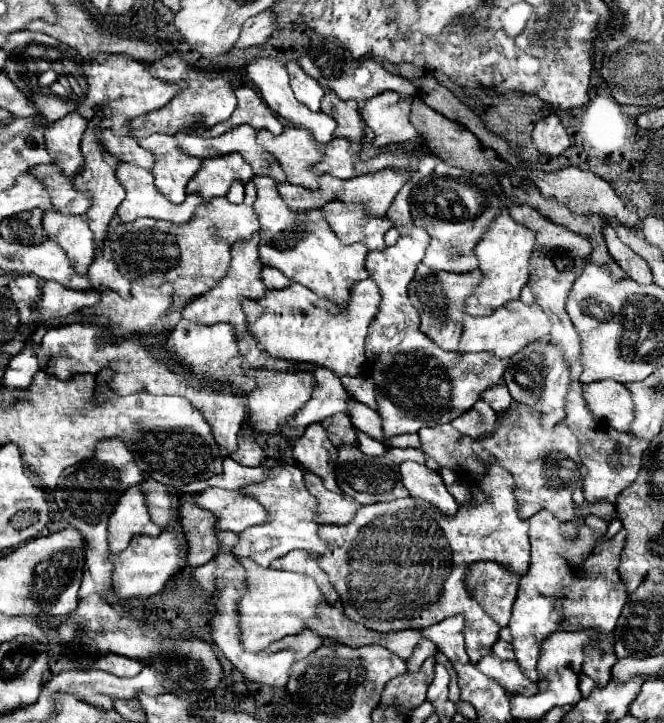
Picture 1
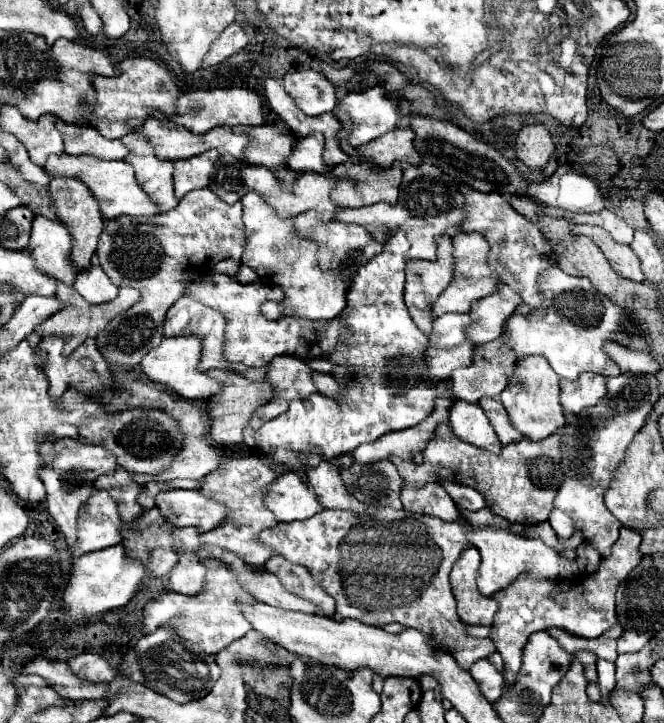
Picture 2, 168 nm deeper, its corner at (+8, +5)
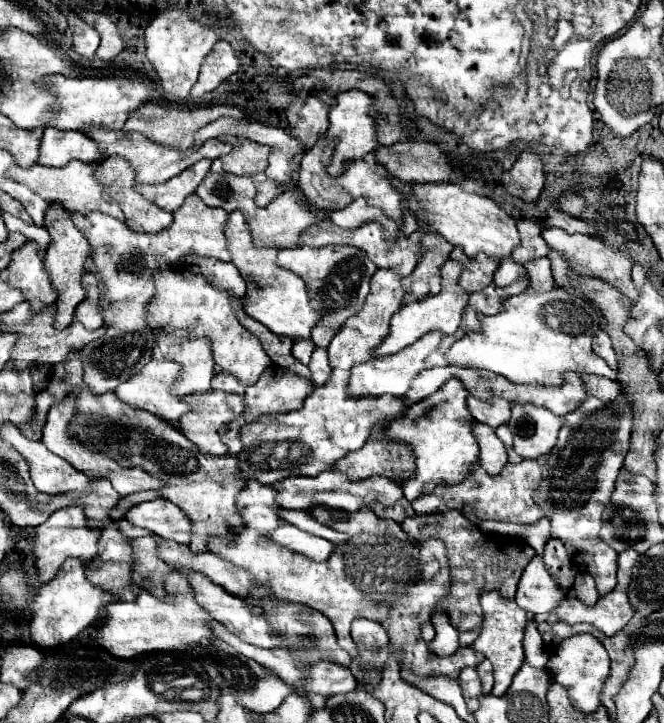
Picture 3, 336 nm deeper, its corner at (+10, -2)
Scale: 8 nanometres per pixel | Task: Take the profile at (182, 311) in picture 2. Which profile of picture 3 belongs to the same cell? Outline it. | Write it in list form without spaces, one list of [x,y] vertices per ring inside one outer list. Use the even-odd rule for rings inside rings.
[[[161,329],[157,333],[153,357],[173,359],[183,365],[181,381],[173,385],[173,393],[189,395],[189,393],[205,393],[209,389],[209,381],[213,379],[215,373],[209,337],[179,337],[165,333]]]

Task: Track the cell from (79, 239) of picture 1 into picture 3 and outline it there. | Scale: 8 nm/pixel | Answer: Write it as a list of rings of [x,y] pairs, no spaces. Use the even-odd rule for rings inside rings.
[[[33,241],[13,253],[13,263],[7,267],[7,277],[25,293],[25,299],[31,301],[33,311],[57,301],[57,291],[43,265],[43,253]]]

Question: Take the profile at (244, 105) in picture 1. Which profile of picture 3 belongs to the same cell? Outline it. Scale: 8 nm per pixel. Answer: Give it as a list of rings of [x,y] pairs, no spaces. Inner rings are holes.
[[[145,103],[137,113],[131,113],[129,119],[125,121],[125,131],[139,131],[145,133],[145,137],[159,141],[161,145],[169,145],[171,149],[189,149],[195,143],[195,133],[205,127],[207,123],[219,119],[219,117],[235,117],[235,119],[245,119],[245,111],[233,105],[209,105],[209,107],[163,107],[157,103]]]

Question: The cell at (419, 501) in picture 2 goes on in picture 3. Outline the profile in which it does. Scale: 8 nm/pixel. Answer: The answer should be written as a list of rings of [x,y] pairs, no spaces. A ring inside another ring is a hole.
[[[455,509],[407,517],[401,523],[401,527],[411,539],[441,537],[445,541],[447,559],[449,559],[451,577],[453,577],[447,615],[449,615],[451,625],[459,631],[481,631],[483,613],[481,613],[481,607],[479,607],[479,589],[483,591],[496,590],[503,597],[514,598],[520,580],[519,577],[521,577],[524,567],[529,563],[529,559],[535,555],[535,551],[519,538],[505,536],[504,546],[501,539],[497,541],[494,538],[495,536],[487,537],[485,533],[479,531],[477,525],[467,521]]]

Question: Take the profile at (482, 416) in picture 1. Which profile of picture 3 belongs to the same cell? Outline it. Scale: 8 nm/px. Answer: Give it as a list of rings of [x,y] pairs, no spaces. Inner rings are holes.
[[[473,423],[473,435],[479,443],[479,463],[485,465],[489,475],[497,475],[507,463],[505,445],[499,441],[495,431],[483,423]]]

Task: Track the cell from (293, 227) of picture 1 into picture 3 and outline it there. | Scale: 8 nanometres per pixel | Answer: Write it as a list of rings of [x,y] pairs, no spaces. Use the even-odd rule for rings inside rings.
[[[239,211],[229,213],[225,235],[227,235],[227,249],[233,255],[233,265],[247,281],[247,297],[249,297],[249,303],[245,305],[247,315],[263,323],[275,335],[285,335],[291,339],[307,339],[309,331],[319,321],[321,313],[311,307],[309,289],[301,281],[301,277],[275,263],[277,259],[275,245],[255,245],[243,213]]]

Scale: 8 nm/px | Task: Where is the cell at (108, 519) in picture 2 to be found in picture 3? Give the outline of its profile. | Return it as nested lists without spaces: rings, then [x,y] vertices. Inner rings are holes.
[[[77,505],[55,511],[43,525],[37,527],[33,555],[37,557],[35,565],[39,569],[43,583],[51,581],[59,573],[59,569],[67,557],[87,557],[87,559],[97,557],[97,553],[99,553],[97,543],[99,543],[101,533],[97,529],[87,527],[87,521],[89,519],[85,515],[85,509]]]

